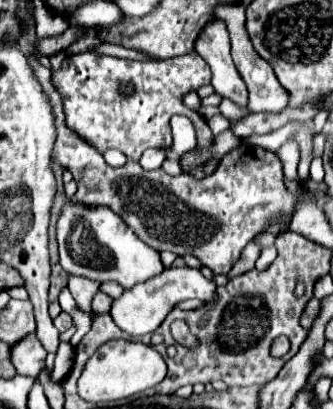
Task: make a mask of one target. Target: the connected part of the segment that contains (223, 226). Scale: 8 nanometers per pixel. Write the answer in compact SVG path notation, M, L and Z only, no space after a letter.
M71 25L61 35L37 39L33 51L27 53L29 67L41 83L43 93L49 97L53 107L57 139L51 151L51 161L69 169L73 173L73 179L77 181L78 190L72 201L111 207L143 243L147 243L159 253L191 253L213 273L229 273L235 261L241 257L243 247L265 227L271 215L293 213L293 195L283 185L281 159L263 147L241 143L219 161L219 167L213 175L201 181L185 173L179 177L171 177L163 169L143 171L137 161L127 161L119 169L109 167L103 155L95 151L95 147L91 147L85 139L75 135L65 125L61 99L49 83L51 71L39 63L39 57L65 51L85 33L87 27Z

